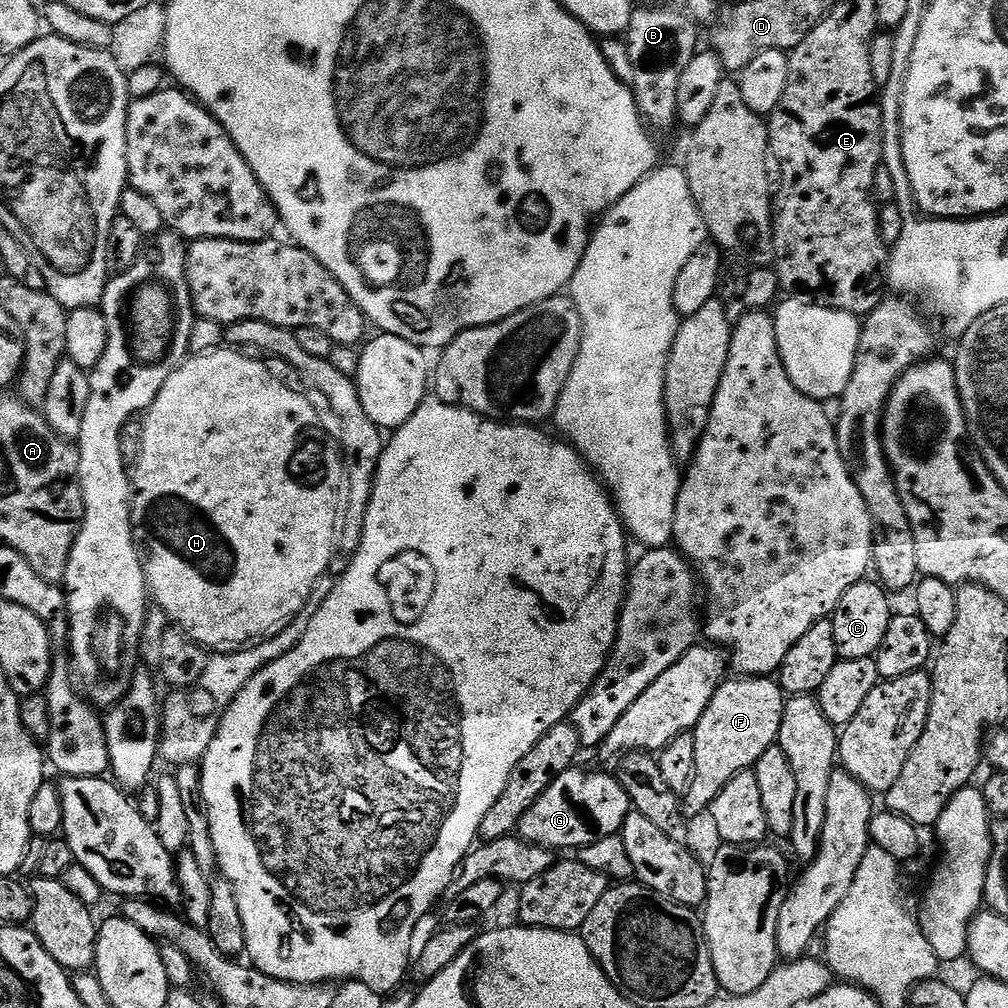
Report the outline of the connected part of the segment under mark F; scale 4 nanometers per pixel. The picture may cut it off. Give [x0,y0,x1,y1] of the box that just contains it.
[682,676,786,817]

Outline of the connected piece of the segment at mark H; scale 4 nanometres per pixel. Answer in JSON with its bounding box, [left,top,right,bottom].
[130,346,345,650]

